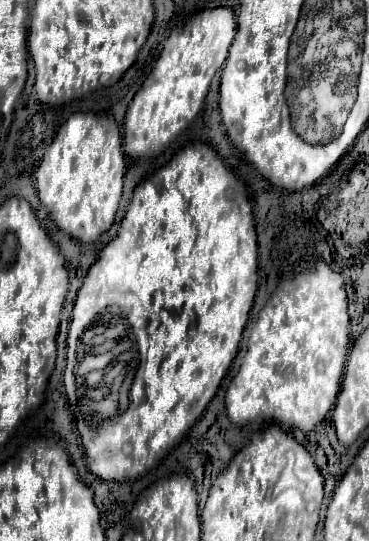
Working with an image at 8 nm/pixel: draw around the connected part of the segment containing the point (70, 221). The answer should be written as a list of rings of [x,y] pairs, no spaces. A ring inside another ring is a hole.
[[[74,113],[48,145],[36,171],[36,189],[50,219],[72,239],[94,245],[116,217],[124,185],[122,139],[114,119],[94,113]]]

